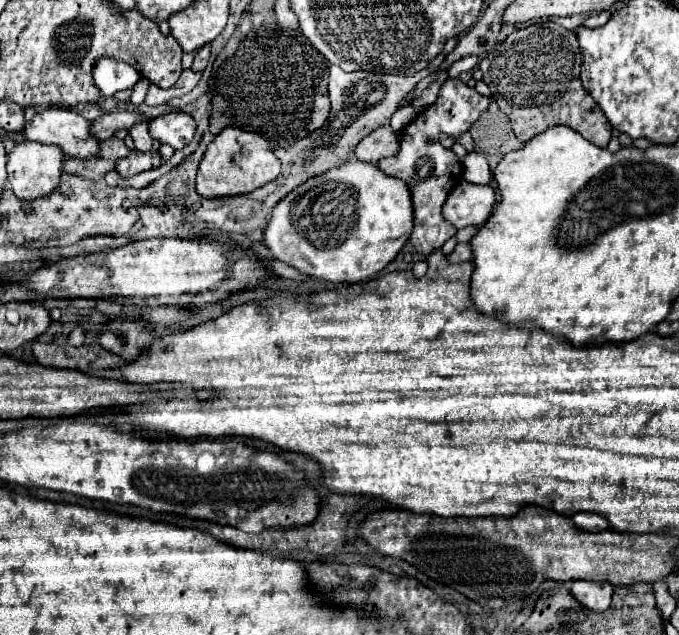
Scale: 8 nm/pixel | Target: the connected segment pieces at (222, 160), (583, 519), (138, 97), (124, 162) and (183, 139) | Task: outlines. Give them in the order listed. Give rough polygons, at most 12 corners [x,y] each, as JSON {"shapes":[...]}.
{"shapes":[[[227,128],[197,170],[205,198],[247,194],[281,162],[263,136]],[[579,512],[571,520],[587,532],[609,530],[603,516]],[[141,78],[134,87],[130,102],[138,106],[144,102],[149,87],[146,78]],[[131,150],[115,170],[121,176],[161,166],[157,150]],[[165,112],[149,132],[179,150],[195,136],[195,120],[185,112]]]}

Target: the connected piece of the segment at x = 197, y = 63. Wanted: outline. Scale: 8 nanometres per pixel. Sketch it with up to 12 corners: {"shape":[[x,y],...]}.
{"shape":[[203,46],[197,50],[193,66],[195,72],[205,70],[209,60],[209,48]]}

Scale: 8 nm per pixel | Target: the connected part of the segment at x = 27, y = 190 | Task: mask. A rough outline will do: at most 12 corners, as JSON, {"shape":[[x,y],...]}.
{"shape":[[19,142],[7,154],[11,190],[25,200],[51,194],[63,150]]}

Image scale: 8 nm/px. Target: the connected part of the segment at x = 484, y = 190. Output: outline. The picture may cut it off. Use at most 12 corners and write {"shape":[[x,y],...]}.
{"shape":[[463,180],[443,216],[457,230],[485,224],[495,192]]}

